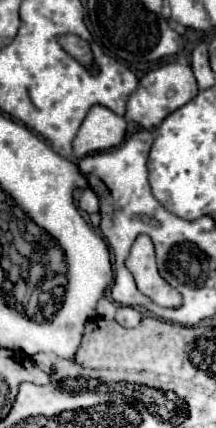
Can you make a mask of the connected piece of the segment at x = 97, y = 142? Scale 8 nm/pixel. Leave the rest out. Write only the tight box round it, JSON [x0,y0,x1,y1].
[74,106,126,158]

